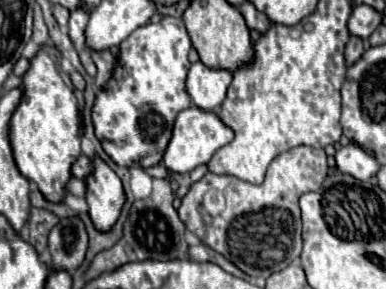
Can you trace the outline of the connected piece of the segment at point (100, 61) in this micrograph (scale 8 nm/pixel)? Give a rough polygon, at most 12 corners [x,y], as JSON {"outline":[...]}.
{"outline":[[92,53],[100,89],[112,77],[112,53]]}

